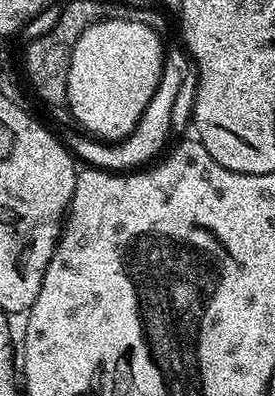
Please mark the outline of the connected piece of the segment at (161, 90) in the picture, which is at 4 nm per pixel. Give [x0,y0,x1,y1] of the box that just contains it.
[64,43,190,172]

